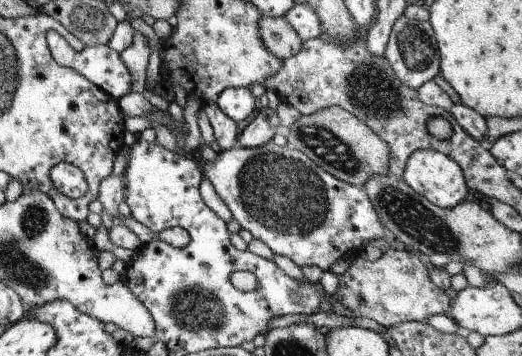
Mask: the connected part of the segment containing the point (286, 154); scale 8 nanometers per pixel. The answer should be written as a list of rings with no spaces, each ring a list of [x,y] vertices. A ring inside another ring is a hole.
[[[270,141],[258,148],[237,146],[218,152],[214,162],[201,166],[203,176],[210,180],[216,194],[230,208],[233,220],[254,239],[264,242],[274,254],[290,258],[298,267],[315,265],[326,272],[339,259],[358,256],[369,242],[389,237],[366,190],[336,179],[289,145],[280,147]]]

